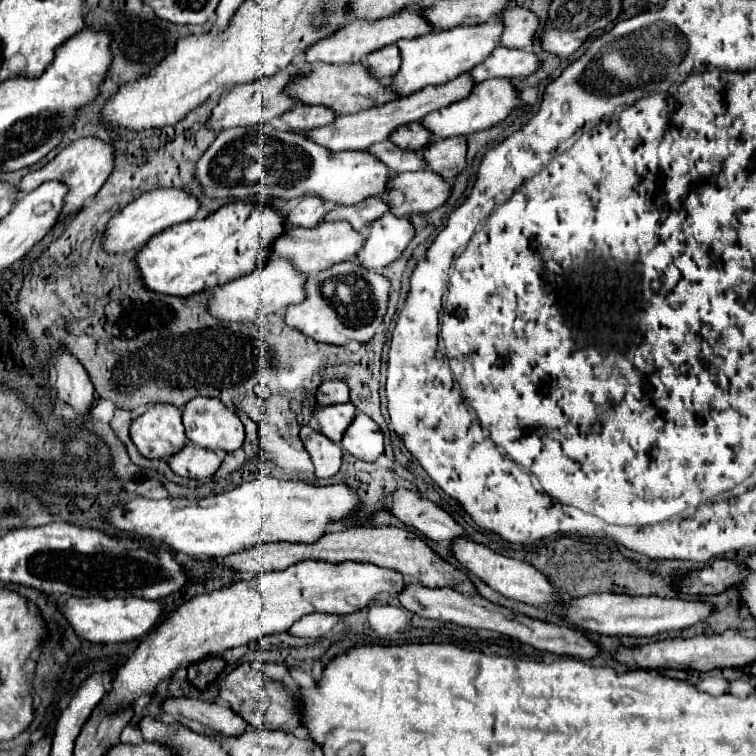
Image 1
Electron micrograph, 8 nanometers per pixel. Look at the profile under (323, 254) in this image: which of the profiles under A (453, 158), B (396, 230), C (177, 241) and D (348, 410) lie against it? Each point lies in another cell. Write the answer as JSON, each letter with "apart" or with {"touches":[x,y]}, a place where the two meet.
{"A":"apart","B":{"touches":[360,247]},"C":{"touches":[273,241]},"D":"apart"}

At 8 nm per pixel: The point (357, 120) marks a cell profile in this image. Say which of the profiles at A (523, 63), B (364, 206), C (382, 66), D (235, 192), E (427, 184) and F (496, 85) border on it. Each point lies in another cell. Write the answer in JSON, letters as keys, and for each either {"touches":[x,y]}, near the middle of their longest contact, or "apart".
{"A":{"touches":[470,77]},"B":"apart","C":"apart","D":{"touches":[330,148]},"E":"apart","F":{"touches":[448,104]}}

